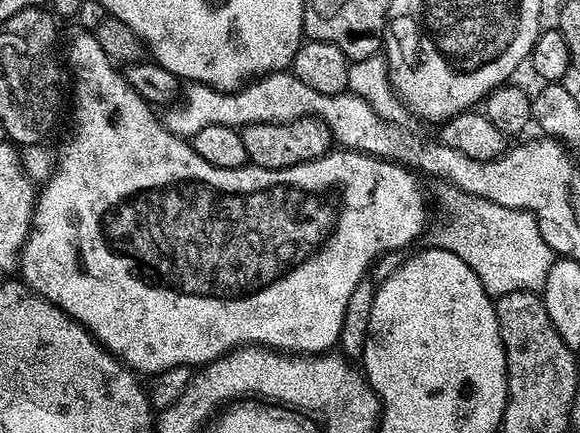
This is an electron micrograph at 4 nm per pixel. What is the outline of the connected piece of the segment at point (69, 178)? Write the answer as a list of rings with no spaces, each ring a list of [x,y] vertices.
[[[82,28],[76,29],[76,31],[76,34],[67,42],[67,58],[65,54],[66,65],[67,62],[71,65],[71,74],[75,77],[75,127],[71,130],[71,139],[64,144],[63,151],[57,154],[57,165],[54,167],[51,177],[42,183],[41,189],[38,191],[31,233],[27,235],[27,242],[23,245],[23,253],[20,254],[17,263],[18,269],[20,271],[23,269],[22,281],[45,301],[60,306],[69,317],[81,323],[95,337],[95,341],[103,349],[110,354],[114,354],[124,366],[140,375],[154,376],[162,374],[164,370],[172,370],[178,366],[202,368],[207,363],[222,358],[224,354],[230,354],[232,350],[238,350],[240,346],[261,346],[286,352],[292,356],[318,356],[330,351],[338,343],[341,324],[345,320],[345,308],[349,304],[349,296],[353,296],[353,288],[357,288],[357,284],[368,277],[373,263],[382,259],[386,250],[399,250],[402,246],[409,245],[423,229],[425,229],[424,231],[428,229],[427,206],[423,203],[423,194],[419,191],[418,184],[415,183],[416,175],[408,167],[400,166],[398,162],[388,162],[385,158],[373,158],[370,154],[361,154],[346,148],[336,149],[334,152],[324,154],[321,158],[314,158],[311,162],[303,162],[299,166],[290,166],[284,170],[263,170],[260,166],[250,164],[236,170],[217,168],[213,164],[209,164],[209,160],[201,160],[201,156],[197,156],[197,152],[191,147],[188,139],[169,132],[160,119],[159,122],[155,119],[156,111],[128,84],[126,77],[117,69],[116,63],[112,62],[109,56],[105,56],[105,52],[101,52],[101,44],[97,44],[92,31]]]

